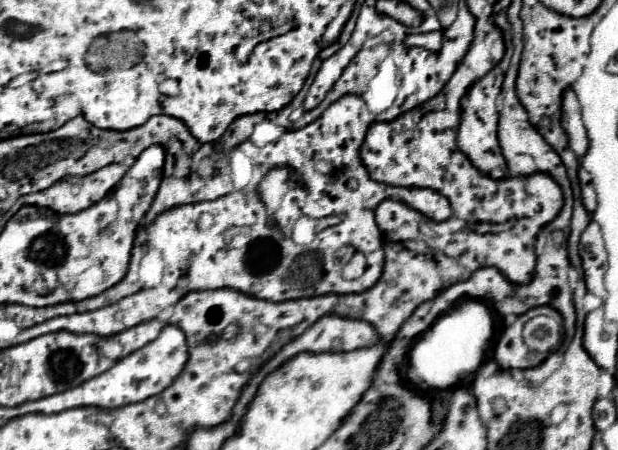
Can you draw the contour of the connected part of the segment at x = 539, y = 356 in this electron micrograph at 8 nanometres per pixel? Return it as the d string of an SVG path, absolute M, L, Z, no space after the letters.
M537 307L537 309L531 309L523 315L519 315L515 319L515 323L503 331L503 335L499 337L499 341L495 345L495 361L497 361L499 369L503 369L503 371L529 369L547 359L549 353L537 353L537 351L527 349L527 345L523 343L523 337L521 337L523 325L537 315L549 315L555 321L561 321L561 315L549 307Z

